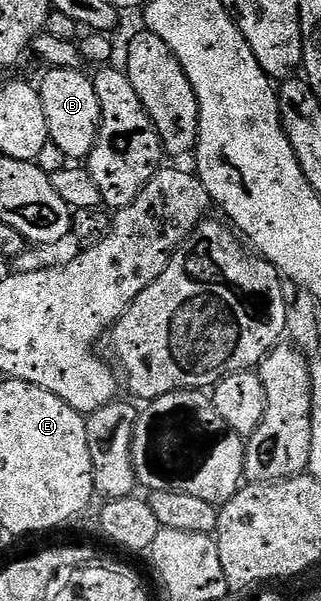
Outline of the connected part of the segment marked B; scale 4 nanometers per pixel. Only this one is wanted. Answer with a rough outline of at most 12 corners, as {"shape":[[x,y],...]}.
{"shape":[[53,68],[37,87],[50,143],[86,161],[102,122],[92,77]]}

